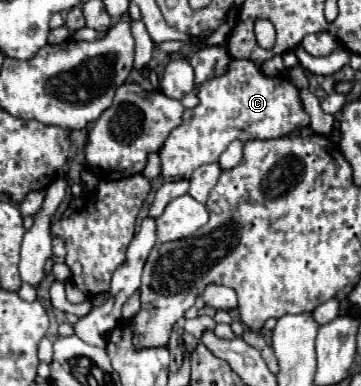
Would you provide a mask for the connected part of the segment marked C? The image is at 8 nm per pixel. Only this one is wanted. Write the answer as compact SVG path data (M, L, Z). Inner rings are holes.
M233 60L227 74L207 80L201 86L199 100L199 106L185 110L183 124L171 132L159 150L165 180L189 178L195 168L217 162L233 140L279 138L309 126L309 116L299 102L297 88L287 78L263 76L251 60Z

